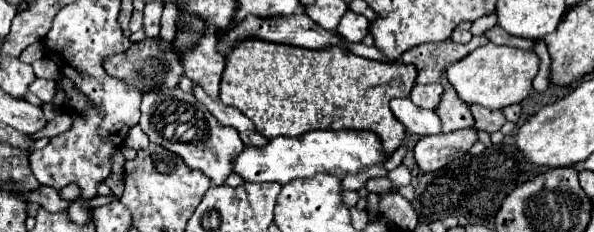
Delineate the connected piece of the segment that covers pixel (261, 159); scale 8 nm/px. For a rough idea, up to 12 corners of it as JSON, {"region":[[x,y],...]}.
{"region":[[312,130],[244,146],[234,172],[288,184],[382,166],[374,132]]}

